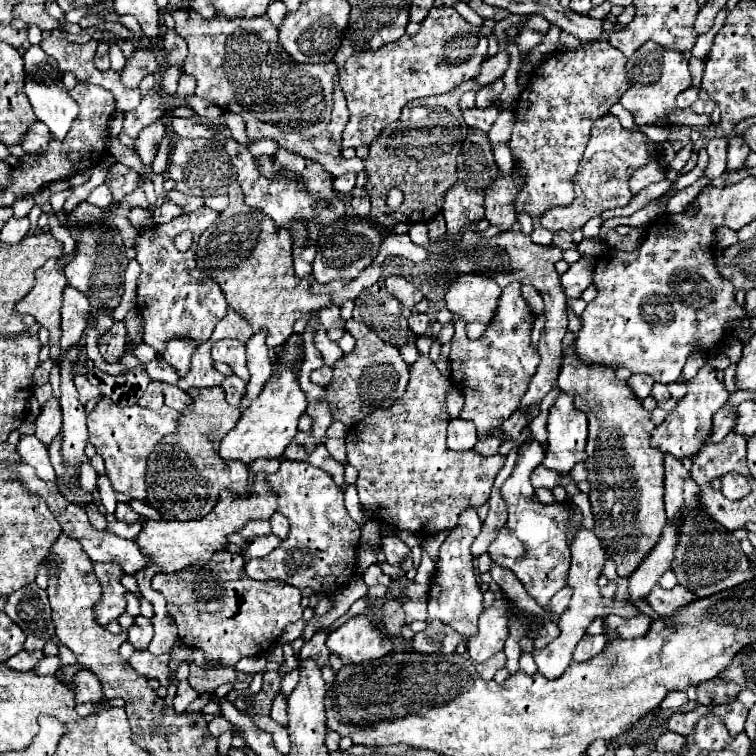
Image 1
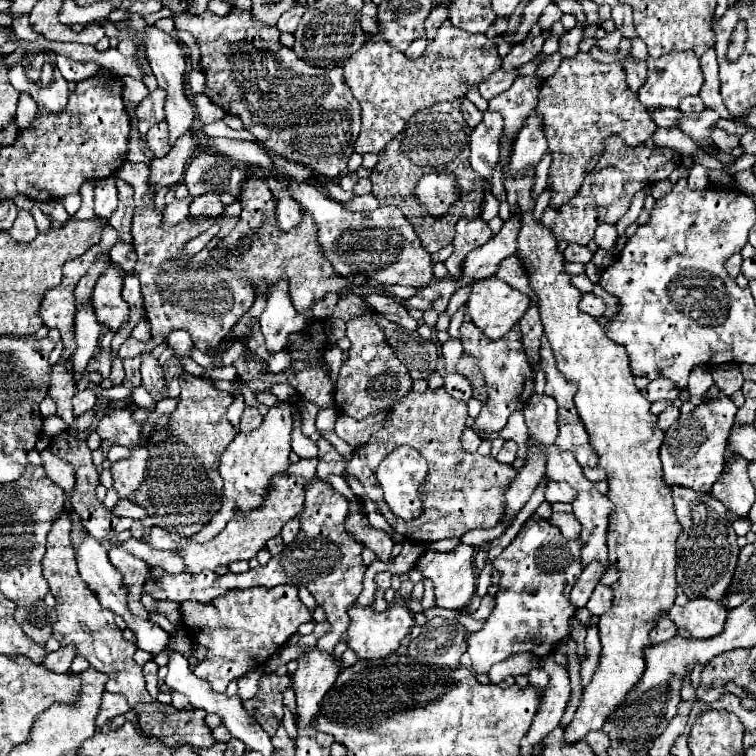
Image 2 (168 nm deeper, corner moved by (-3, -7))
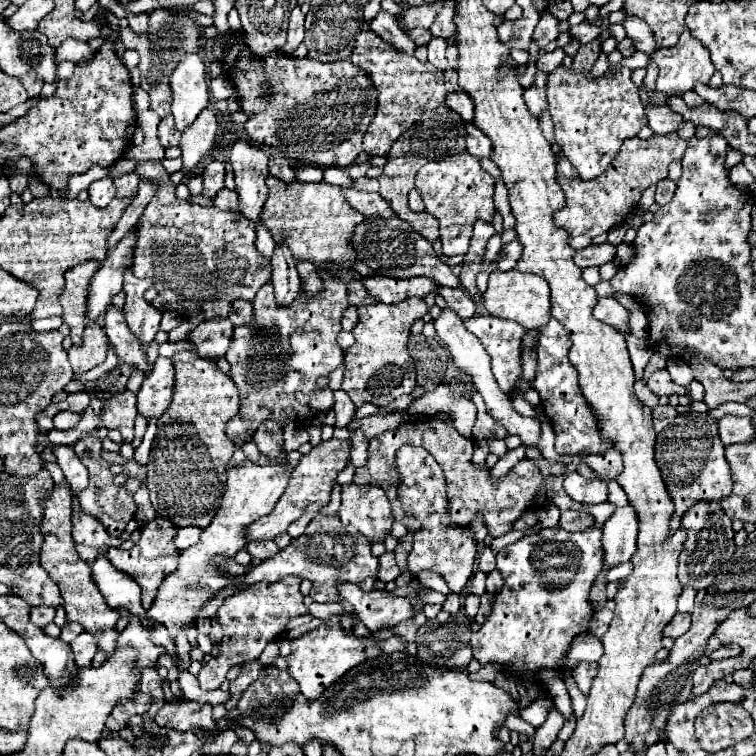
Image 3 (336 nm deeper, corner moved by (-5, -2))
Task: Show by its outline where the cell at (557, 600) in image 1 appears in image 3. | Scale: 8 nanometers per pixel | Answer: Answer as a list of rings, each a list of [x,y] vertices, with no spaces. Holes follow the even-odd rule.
[[[627,504],[617,508],[613,516],[603,526],[603,550],[605,550],[605,568],[627,562],[635,552],[637,540],[637,514],[633,506]]]

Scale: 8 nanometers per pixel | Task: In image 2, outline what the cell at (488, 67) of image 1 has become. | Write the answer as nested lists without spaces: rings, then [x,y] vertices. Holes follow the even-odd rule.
[[[539,35],[539,37],[533,37],[533,39],[525,39],[523,43],[517,43],[513,45],[513,49],[503,57],[503,63],[501,63],[501,69],[505,73],[511,73],[515,71],[517,67],[521,67],[523,63],[531,61],[543,47],[545,43],[545,37]]]

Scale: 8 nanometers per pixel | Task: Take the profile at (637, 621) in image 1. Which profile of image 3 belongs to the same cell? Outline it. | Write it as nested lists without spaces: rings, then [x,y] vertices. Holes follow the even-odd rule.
[[[677,612],[677,614],[673,616],[673,620],[665,626],[663,636],[679,638],[681,634],[685,634],[685,632],[689,630],[689,626],[691,626],[691,616],[689,616],[689,614],[681,614],[681,612]]]

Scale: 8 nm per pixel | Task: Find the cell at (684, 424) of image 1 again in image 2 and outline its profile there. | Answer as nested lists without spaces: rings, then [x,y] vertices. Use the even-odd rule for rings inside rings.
[[[711,395],[707,401],[697,405],[689,417],[679,417],[667,431],[665,441],[661,445],[661,463],[663,463],[663,479],[667,485],[685,485],[695,491],[709,493],[711,485],[719,479],[725,469],[725,451],[727,437],[733,427],[733,417],[737,413],[737,405],[725,395]]]

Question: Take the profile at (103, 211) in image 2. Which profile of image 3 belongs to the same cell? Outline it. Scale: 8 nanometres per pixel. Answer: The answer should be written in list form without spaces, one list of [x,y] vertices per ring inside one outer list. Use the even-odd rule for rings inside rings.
[[[101,178],[91,182],[87,192],[89,192],[89,200],[95,206],[107,206],[115,198],[115,184],[111,178]]]

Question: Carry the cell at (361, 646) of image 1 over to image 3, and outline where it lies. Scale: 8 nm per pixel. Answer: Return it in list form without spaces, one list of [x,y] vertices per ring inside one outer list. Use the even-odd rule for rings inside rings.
[[[341,584],[337,592],[353,604],[355,614],[371,632],[391,630],[399,622],[415,614],[409,598],[397,596],[393,592],[385,592],[385,590],[363,592],[355,584]]]

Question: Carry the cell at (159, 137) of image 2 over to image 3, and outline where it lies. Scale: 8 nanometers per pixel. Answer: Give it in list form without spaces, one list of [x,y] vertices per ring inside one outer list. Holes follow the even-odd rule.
[[[167,116],[161,120],[159,124],[159,140],[165,148],[171,148],[171,146],[177,146],[179,144],[179,138],[181,134],[173,128],[173,116]]]

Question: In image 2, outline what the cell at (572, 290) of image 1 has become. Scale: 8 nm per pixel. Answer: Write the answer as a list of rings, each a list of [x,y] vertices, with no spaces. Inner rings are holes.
[[[583,293],[581,301],[579,301],[579,309],[583,313],[589,313],[591,317],[601,317],[605,311],[605,303],[599,297],[595,297],[593,293]]]

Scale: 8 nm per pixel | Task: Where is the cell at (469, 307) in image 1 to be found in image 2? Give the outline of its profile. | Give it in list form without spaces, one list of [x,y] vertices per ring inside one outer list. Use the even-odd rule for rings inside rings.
[[[489,277],[489,279],[479,279],[471,287],[471,295],[467,299],[465,309],[467,309],[469,319],[475,323],[475,327],[479,327],[487,339],[497,341],[523,317],[523,313],[529,305],[531,305],[531,301],[529,301],[527,295],[523,295],[521,291],[505,285],[503,281],[499,281],[495,277]]]

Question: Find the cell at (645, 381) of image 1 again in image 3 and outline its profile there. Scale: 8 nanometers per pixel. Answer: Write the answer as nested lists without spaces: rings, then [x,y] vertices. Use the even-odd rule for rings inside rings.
[[[663,368],[663,370],[657,370],[657,372],[653,372],[651,376],[649,376],[649,388],[657,394],[657,396],[681,396],[681,394],[685,394],[685,388],[683,386],[677,386],[673,380],[671,380],[671,376],[669,376],[669,372]]]

